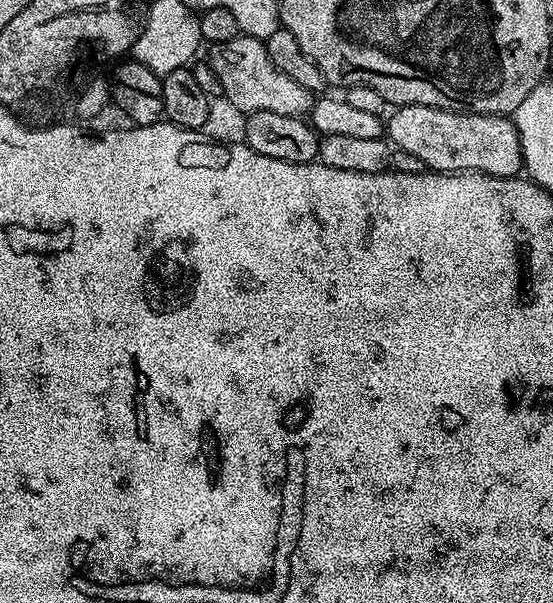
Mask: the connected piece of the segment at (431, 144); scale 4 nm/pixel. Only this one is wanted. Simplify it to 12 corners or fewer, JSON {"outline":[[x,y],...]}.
{"outline":[[400,105],[393,148],[430,171],[503,179],[523,168],[503,115]]}

